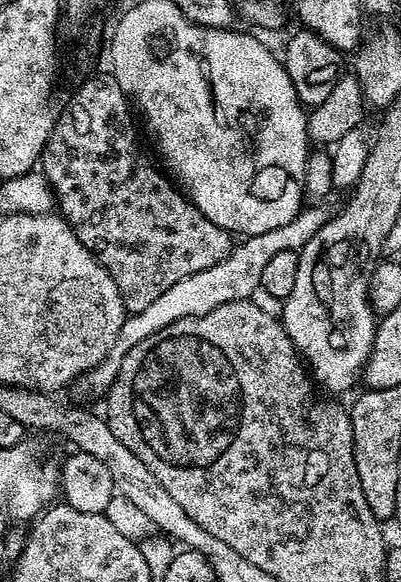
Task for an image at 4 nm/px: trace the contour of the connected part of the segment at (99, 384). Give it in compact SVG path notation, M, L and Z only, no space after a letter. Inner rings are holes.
M303 207L292 221L278 226L274 230L268 230L265 234L245 237L241 241L242 244L237 243L231 249L231 253L216 266L210 266L208 270L198 271L194 275L189 275L188 278L181 279L171 289L164 290L163 294L160 294L160 297L156 298L151 305L146 306L144 310L127 315L108 354L98 364L97 369L91 371L79 385L71 387L71 401L76 404L81 403L84 394L88 392L99 393L99 395L109 392L112 382L116 380L116 375L120 372L121 363L127 357L128 350L132 350L137 343L144 341L157 330L162 330L164 326L170 326L172 322L183 320L186 317L203 316L214 310L216 306L227 304L230 301L249 299L251 292L261 285L264 269L268 266L269 259L275 254L280 254L281 250L301 251L302 247L312 238L312 234L316 234L316 230L320 230L320 226L324 226L330 221L331 215L331 209Z

